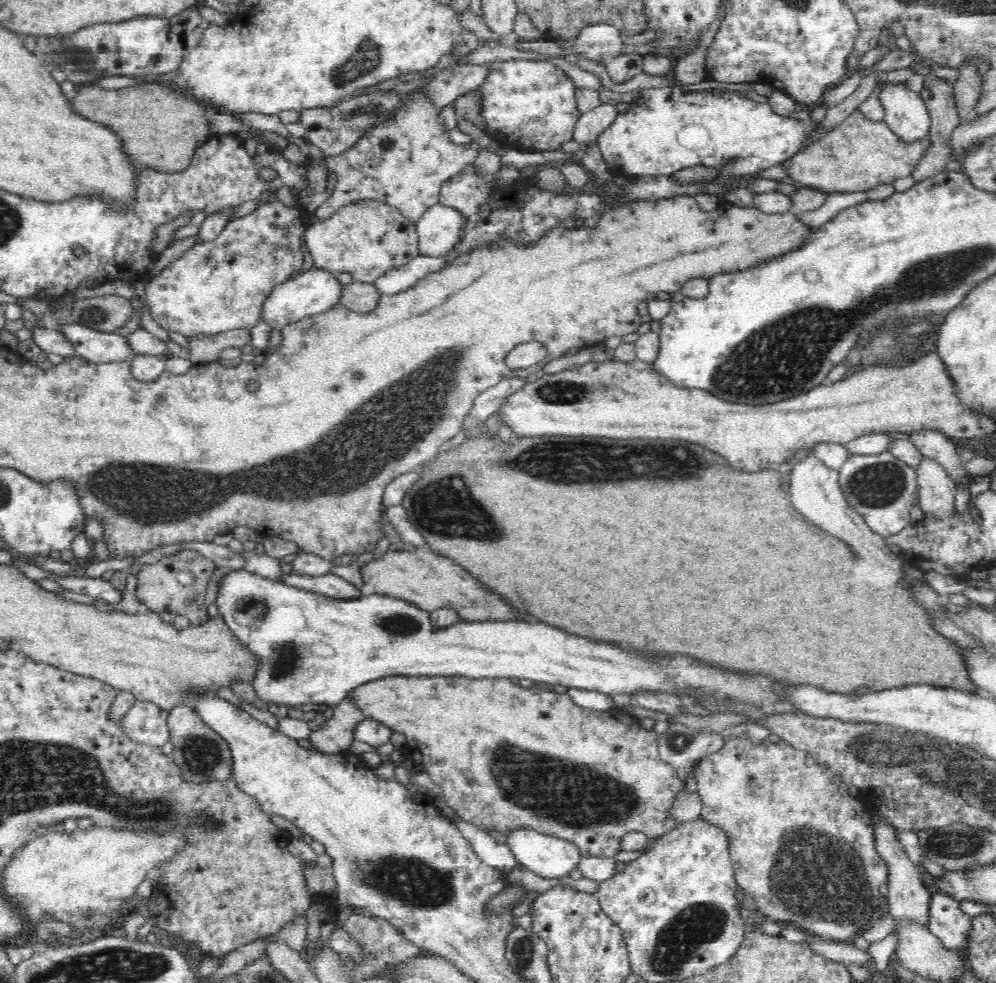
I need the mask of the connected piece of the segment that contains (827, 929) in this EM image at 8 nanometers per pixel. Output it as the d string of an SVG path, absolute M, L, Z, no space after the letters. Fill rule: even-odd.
M730 735L719 752L704 756L688 769L689 773L694 775L696 785L698 785L697 793L703 805L701 820L720 826L725 832L729 853L737 872L737 886L747 898L754 900L752 908L758 919L774 920L784 925L792 924L793 927L801 929L807 934L843 942L850 941L851 937L862 933L876 919L875 910L877 906L880 906L880 888L887 882L888 872L884 861L878 856L875 849L870 813L864 808L864 804L856 798L856 795L850 794L849 788L840 781L840 777L830 775L830 771L822 769L819 763L814 763L812 757L792 748L786 742L780 741L774 744L772 740L766 739L757 744L750 737L744 735L739 737L738 735L735 737Z

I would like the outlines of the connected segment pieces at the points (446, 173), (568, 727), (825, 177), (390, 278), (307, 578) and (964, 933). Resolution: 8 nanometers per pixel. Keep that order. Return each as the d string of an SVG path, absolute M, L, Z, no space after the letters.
M414 91L412 102L406 104L406 108L402 112L398 112L398 116L392 122L378 124L370 132L366 132L366 136L362 136L358 140L358 144L354 144L346 152L336 156L327 156L325 158L326 166L328 170L338 173L338 182L332 195L311 214L315 218L315 222L322 222L322 220L334 216L334 212L342 210L348 204L357 201L378 200L397 208L402 216L416 227L424 212L430 206L439 203L442 183L445 183L451 176L462 172L464 168L473 166L480 154L480 148L474 140L461 145L450 142L447 132L437 119L440 111L441 109L432 106L421 92Z
M458 675L386 676L385 679L373 680L372 682L368 682L366 684L360 684L360 686L358 686L357 689L354 690L354 692L352 692L350 695L354 697L354 703L356 703L356 706L360 707L360 709L362 709L362 713L364 713L367 717L370 717L370 719L378 721L379 723L382 723L383 725L390 727L392 730L398 730L398 732L404 734L406 742L409 744L413 744L413 748L415 748L420 753L420 755L422 755L422 766L424 767L426 773L430 775L432 782L434 781L435 784L441 788L442 800L449 804L449 806L457 813L460 820L466 823L478 825L479 827L484 828L486 832L488 832L487 828L494 828L494 830L498 830L498 832L502 832L502 834L505 835L510 829L515 829L518 827L528 827L534 829L535 831L541 832L542 834L548 836L555 836L574 843L574 846L580 851L582 857L614 857L618 850L621 849L620 843L622 837L625 834L641 832L642 834L645 834L650 839L652 839L655 837L662 836L663 834L666 834L667 831L672 832L672 830L674 830L674 828L676 828L679 825L678 820L673 816L673 809L675 808L677 802L676 798L678 798L678 794L684 791L684 782L682 782L681 778L677 776L677 770L674 767L672 767L671 764L668 764L664 760L662 760L662 758L660 757L658 749L658 733L656 733L653 728L647 730L640 727L640 723L638 724L638 722L634 720L634 717L632 717L632 728L630 728L630 726L628 726L628 722L624 722L624 720L620 720L620 718L618 718L618 716L620 716L620 711L618 711L618 714L615 714L614 710L611 709L608 709L606 711L596 711L590 710L589 708L582 708L572 700L572 697L568 693L559 694L554 690L543 690L535 686L531 686L530 688L523 688L520 687L520 685L512 684L510 679L491 679L484 677L482 677L481 679L471 679L465 676Z
M856 109L820 142L784 163L788 165L788 180L797 185L819 189L827 194L858 192L911 176L928 145L929 136L916 144L908 144L900 140L883 120L874 122Z
M418 255L408 265L384 272L373 284L381 295L394 295L405 289L414 287L418 280L428 276L432 272L438 272L446 263L446 258L434 258L433 256Z
M292 572L280 573L279 580L290 586L317 592L335 599L353 599L363 594L361 590L354 588L349 582L332 572L320 576Z
M943 892L931 894L929 902L928 928L950 950L965 949L970 932L972 919L960 911L959 902Z

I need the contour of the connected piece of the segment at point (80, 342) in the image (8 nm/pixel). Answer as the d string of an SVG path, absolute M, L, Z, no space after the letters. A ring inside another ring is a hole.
M76 323L57 327L53 325L53 328L74 347L76 355L96 364L132 359L135 356L126 339L118 333L97 332Z

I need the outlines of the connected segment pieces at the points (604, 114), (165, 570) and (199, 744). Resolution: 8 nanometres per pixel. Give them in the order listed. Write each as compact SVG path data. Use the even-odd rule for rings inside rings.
M602 102L594 110L580 115L575 124L571 140L577 146L581 146L582 149L594 144L600 134L614 122L618 114L619 112L614 105Z
M182 549L174 554L164 556L151 564L141 565L137 572L136 596L144 611L160 614L170 612L174 616L184 616L191 626L200 626L208 620L208 611L204 607L204 598L208 592L208 582L218 567L202 553Z
M189 706L172 707L167 716L170 729L169 741L174 748L169 756L180 769L182 781L196 784L227 782L233 780L233 755L227 741L220 733L213 731Z

